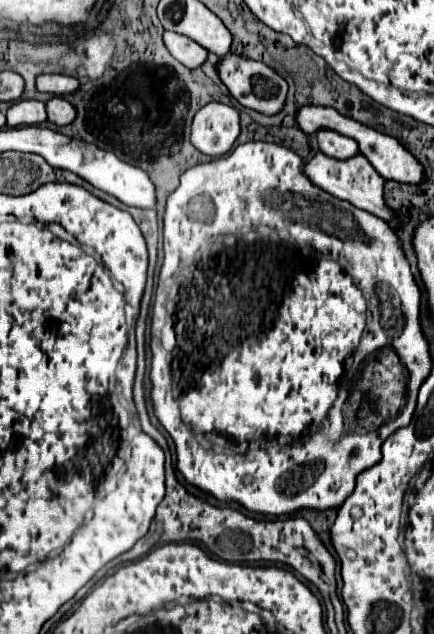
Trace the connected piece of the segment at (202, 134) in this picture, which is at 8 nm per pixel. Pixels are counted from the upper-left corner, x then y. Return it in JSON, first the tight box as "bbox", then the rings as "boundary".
{"bbox":[191,103,239,157],"boundary":[[[207,103],[191,125],[191,143],[209,157],[225,155],[239,135],[239,113],[225,103]]]}

